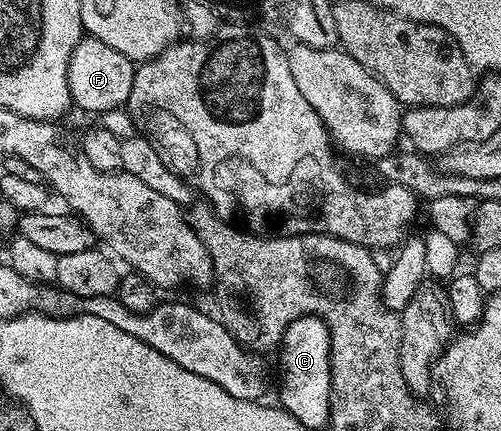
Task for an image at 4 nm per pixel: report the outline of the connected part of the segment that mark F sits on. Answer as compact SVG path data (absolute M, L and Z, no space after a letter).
M85 36L74 48L68 65L68 87L75 109L85 110L88 114L108 114L127 103L130 88L134 88L136 66L122 52L102 44L102 40Z

